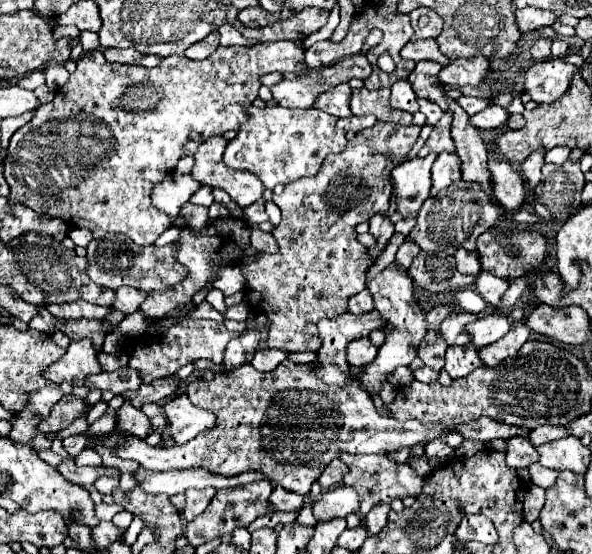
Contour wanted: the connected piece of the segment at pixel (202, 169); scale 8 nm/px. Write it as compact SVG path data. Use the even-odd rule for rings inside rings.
M212 137L204 141L194 153L194 167L190 175L202 185L224 189L240 207L248 207L262 197L264 185L248 171L234 171L224 165L222 153L226 147L224 137Z

